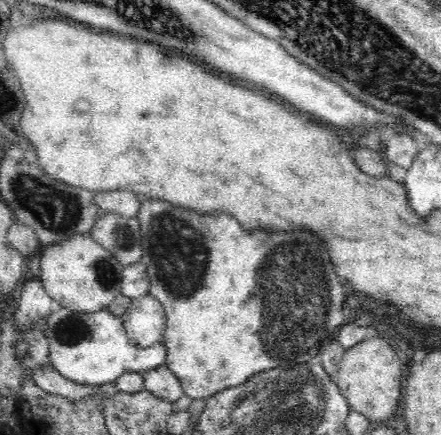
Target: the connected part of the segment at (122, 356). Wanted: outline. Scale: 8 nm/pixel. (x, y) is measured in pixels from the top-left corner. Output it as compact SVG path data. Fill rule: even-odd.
M62 308L43 324L53 369L79 385L113 383L125 373L142 373L166 364L166 347L162 341L145 348L135 345L126 334L121 317L107 308L85 313Z

